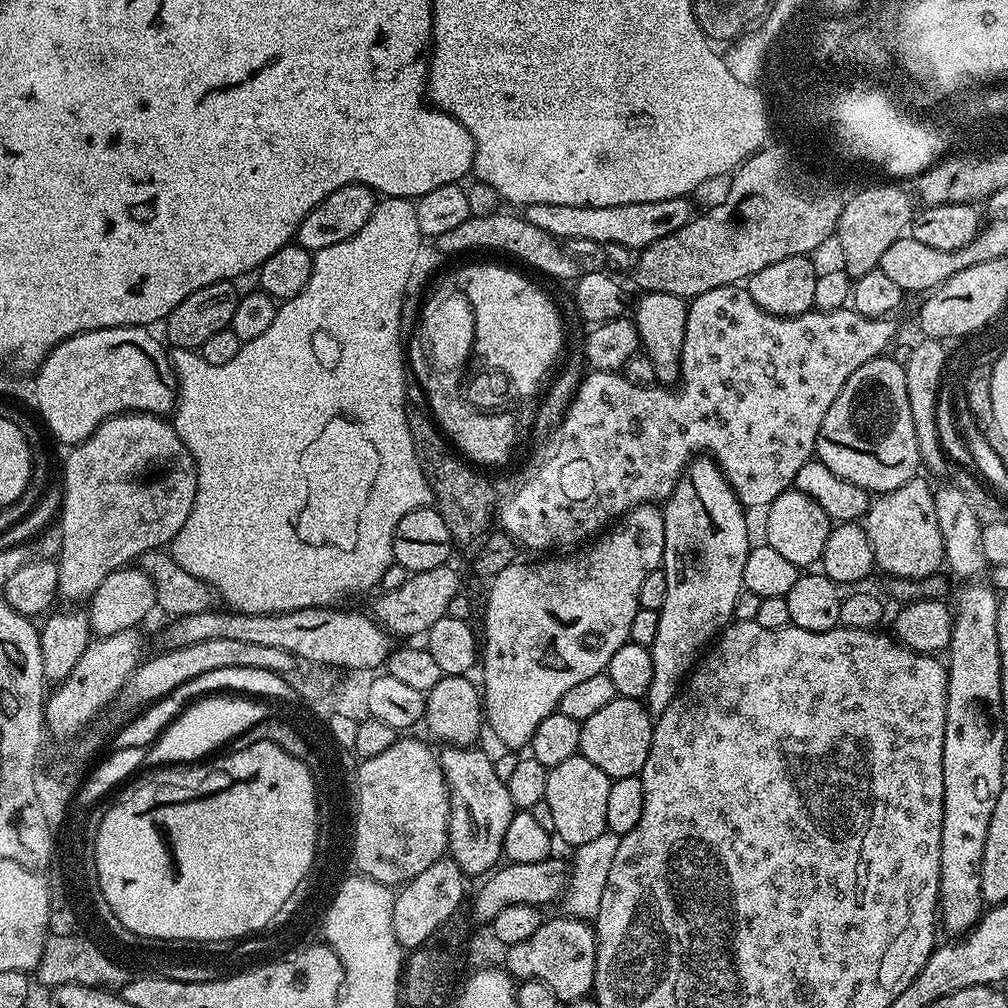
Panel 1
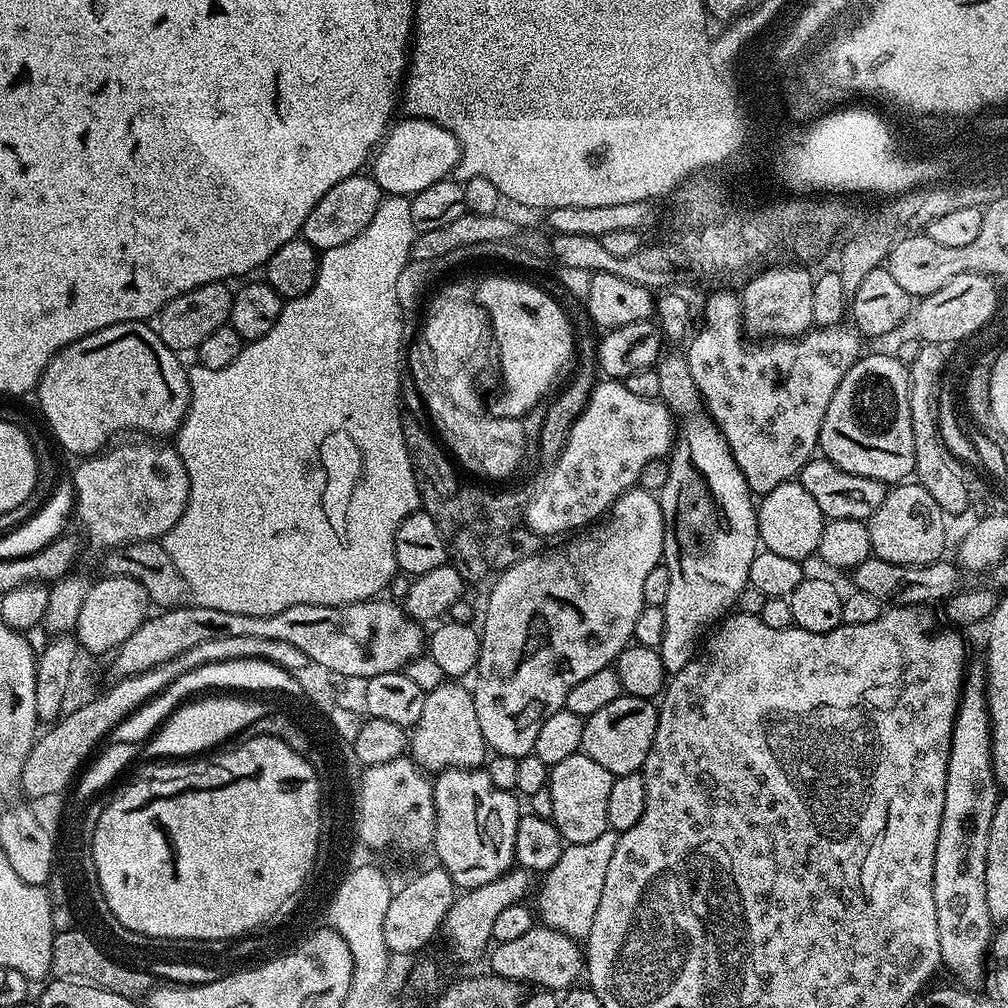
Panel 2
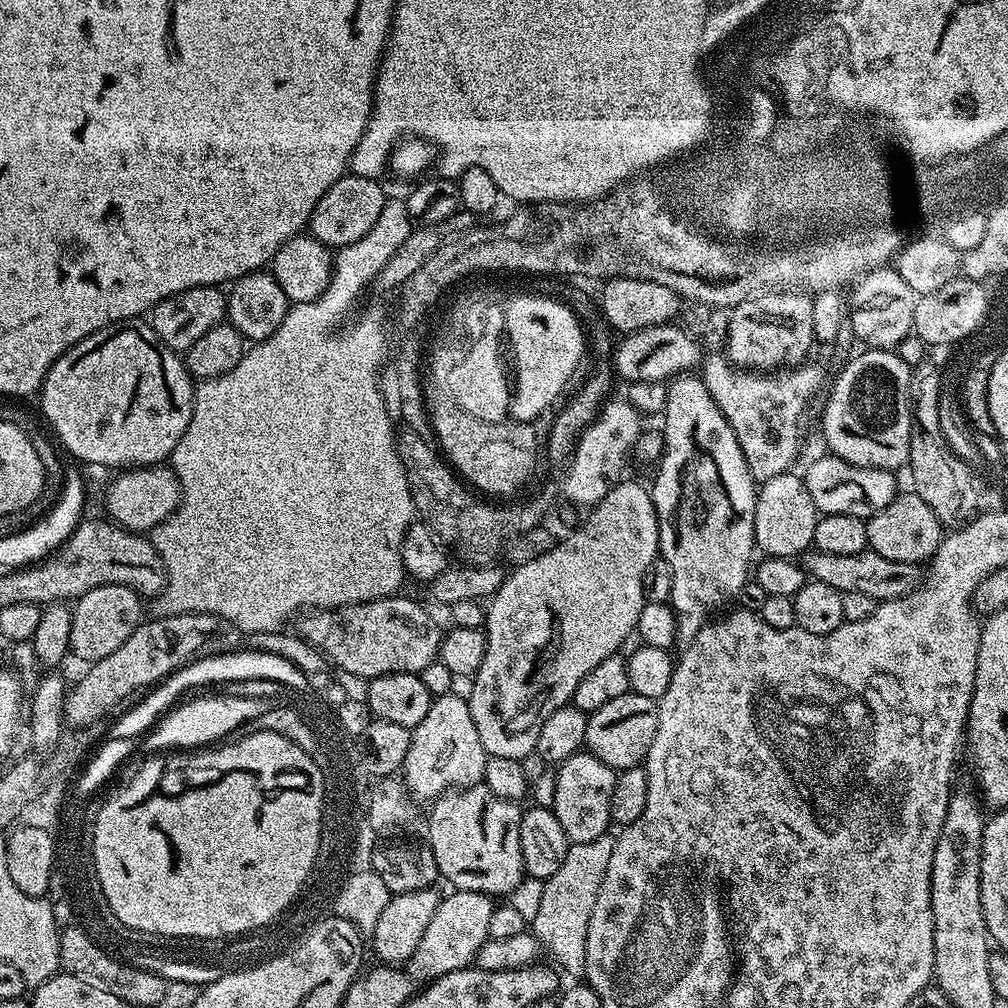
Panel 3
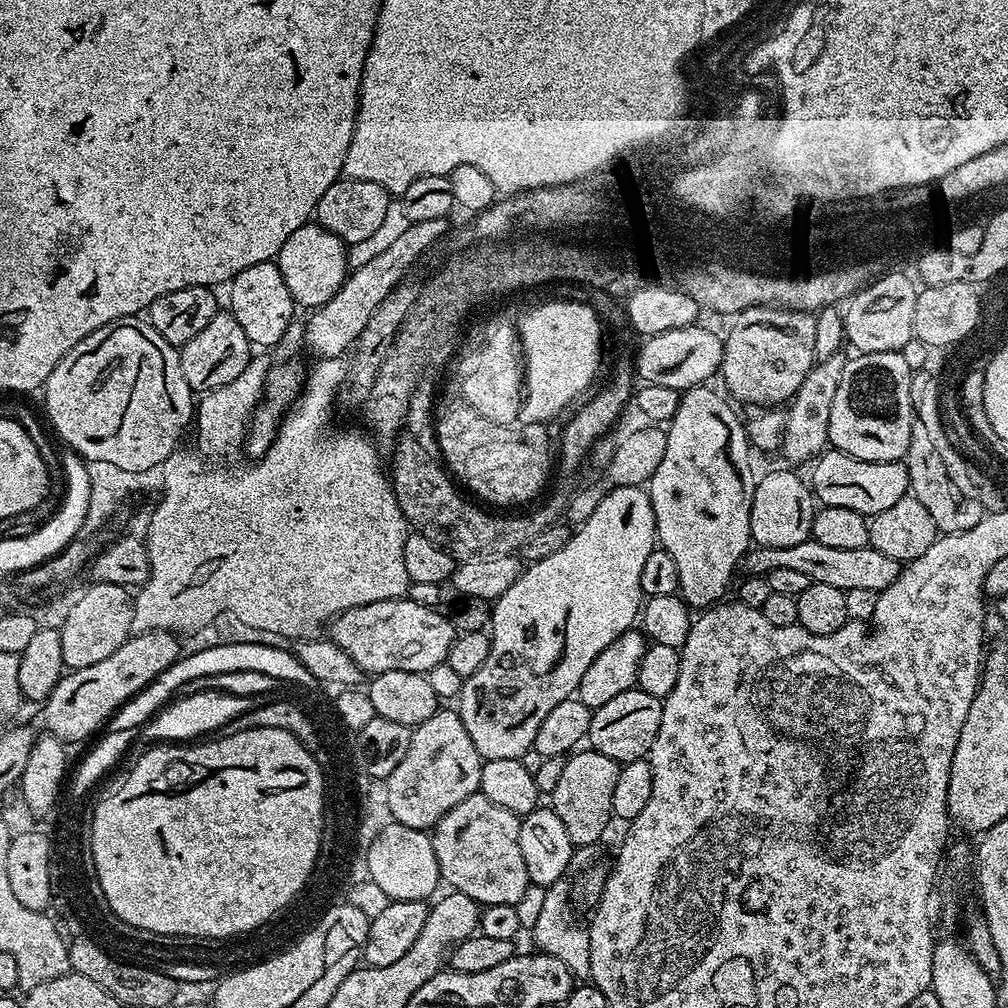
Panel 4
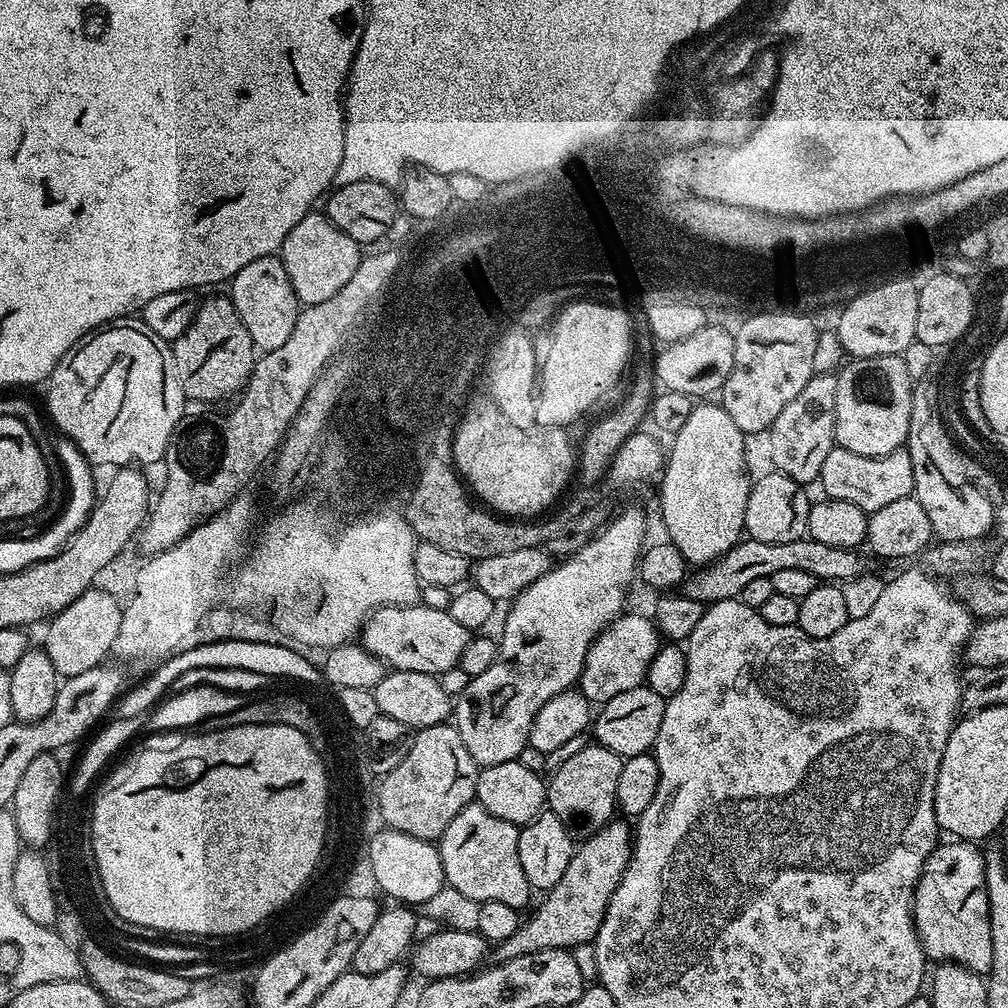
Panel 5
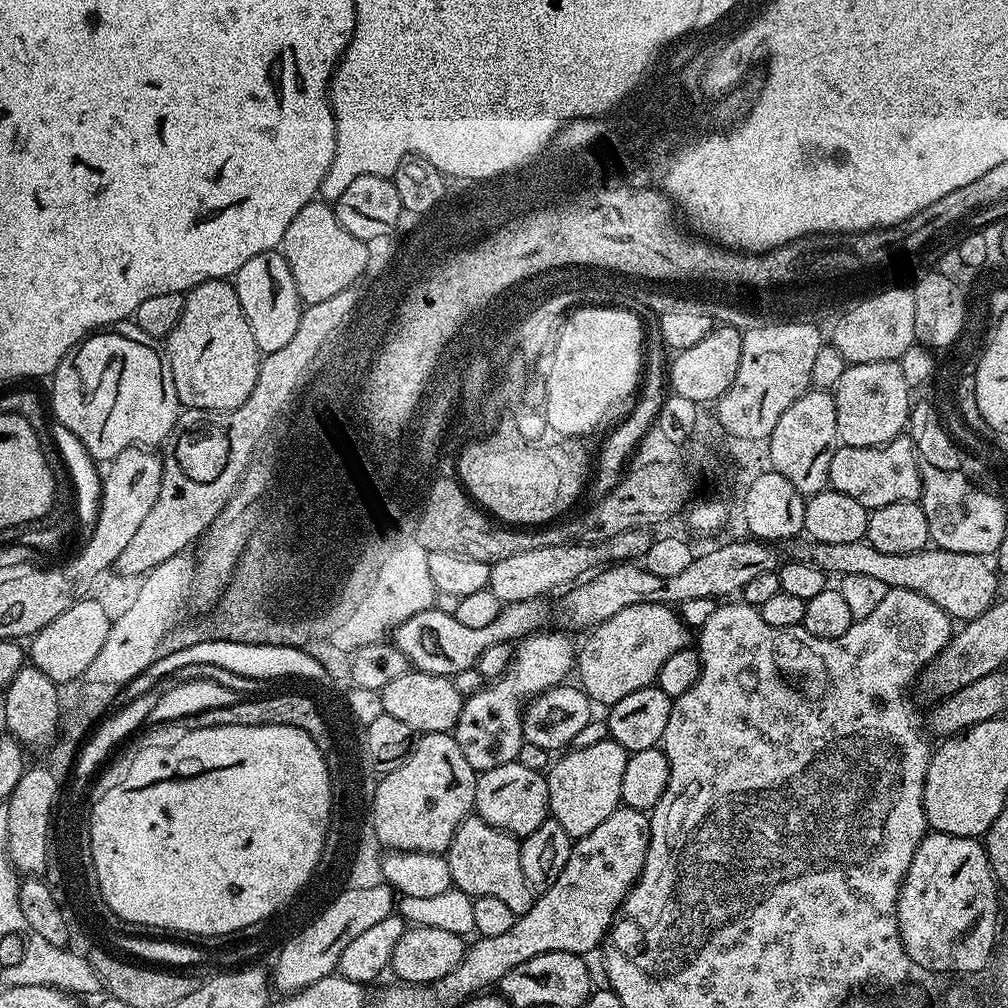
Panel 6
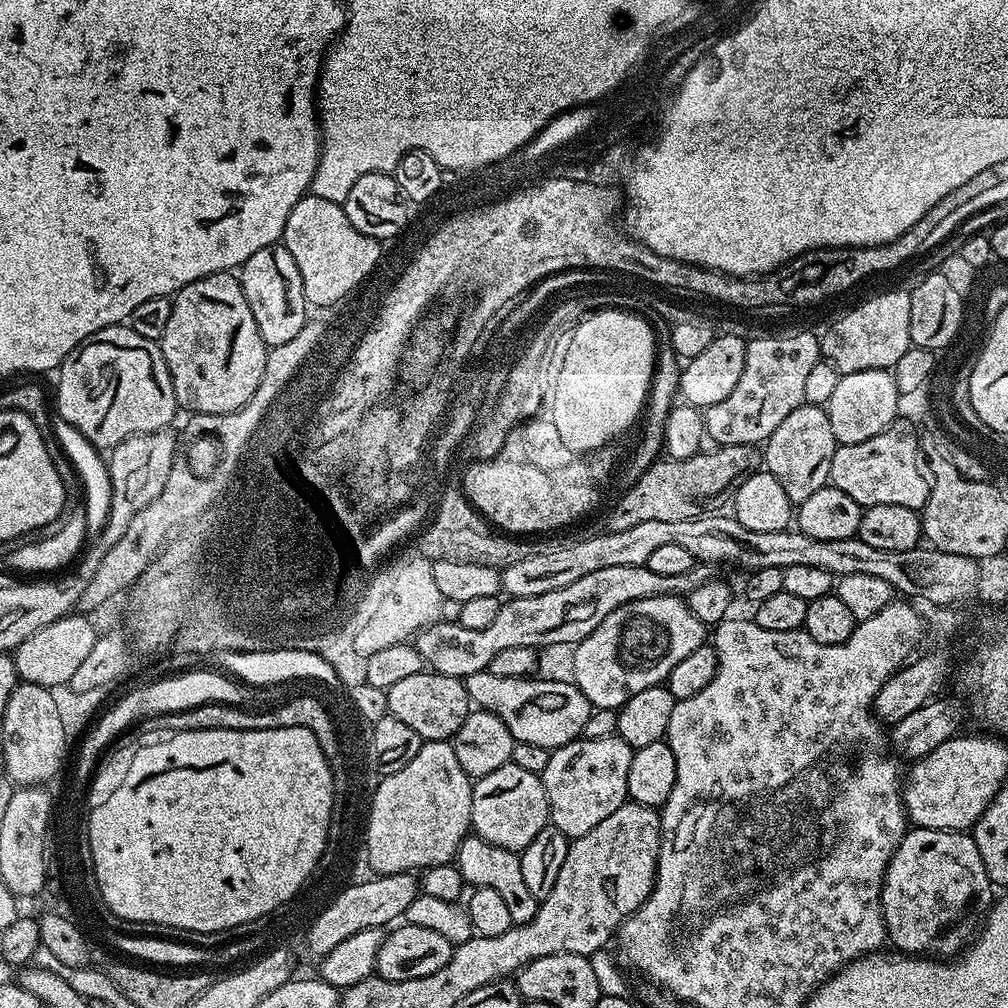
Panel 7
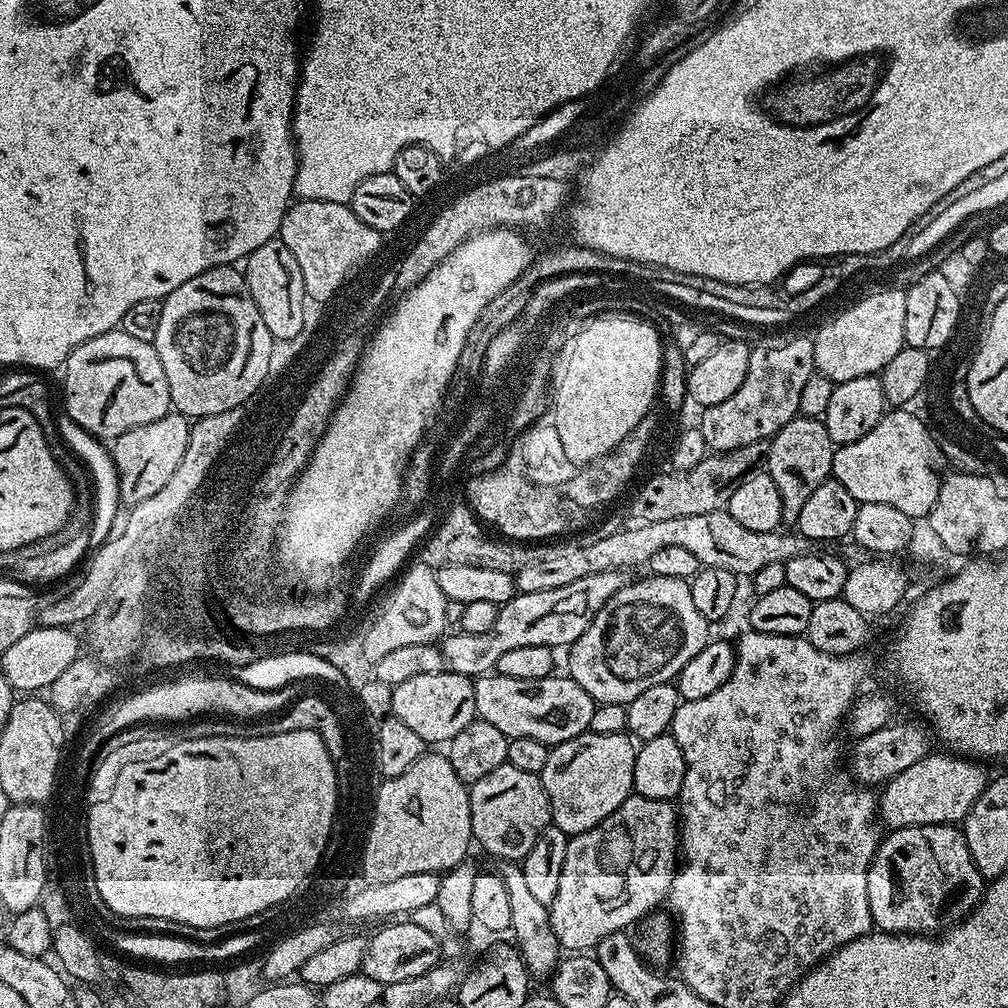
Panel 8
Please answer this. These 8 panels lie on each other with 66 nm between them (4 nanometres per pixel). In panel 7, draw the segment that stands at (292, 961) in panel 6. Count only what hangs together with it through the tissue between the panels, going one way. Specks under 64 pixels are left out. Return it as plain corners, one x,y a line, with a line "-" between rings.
399,872
389,876
376,874
360,885
342,888
310,926
306,937
309,954
316,956
315,958
323,958
330,954
330,950
334,950
334,946
338,946
338,942
346,942
350,934
358,934
367,928
384,928
399,921
417,895
418,880
411,872

